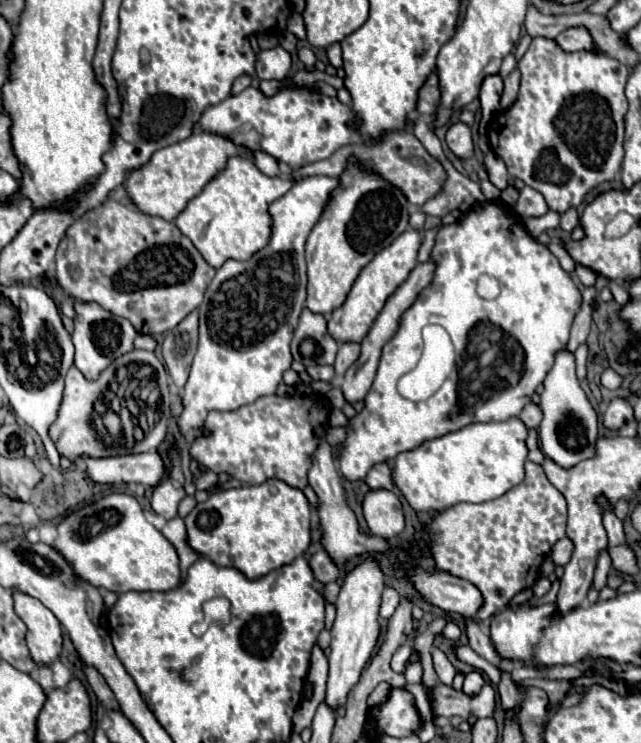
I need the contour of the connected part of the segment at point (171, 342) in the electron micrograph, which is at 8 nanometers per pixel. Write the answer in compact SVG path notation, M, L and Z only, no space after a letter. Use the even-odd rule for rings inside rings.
M191 312L163 340L163 358L167 372L177 388L183 388L197 350L197 312Z

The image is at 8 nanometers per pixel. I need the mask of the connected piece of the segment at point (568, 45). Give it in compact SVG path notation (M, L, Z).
M569 28L569 30L561 32L555 38L555 42L563 52L579 52L579 50L593 48L593 40L585 28Z

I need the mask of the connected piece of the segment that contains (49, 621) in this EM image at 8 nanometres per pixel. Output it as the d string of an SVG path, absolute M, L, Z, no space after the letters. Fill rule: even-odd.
M13 592L15 612L27 624L27 648L37 666L53 666L61 654L61 624L37 598Z

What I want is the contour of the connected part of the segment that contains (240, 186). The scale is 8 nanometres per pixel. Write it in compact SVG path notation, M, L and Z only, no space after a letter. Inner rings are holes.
M229 158L227 168L187 204L175 224L213 268L221 268L227 260L249 260L255 252L269 244L273 220L267 208L293 183L292 178L271 178L263 174L251 158Z

